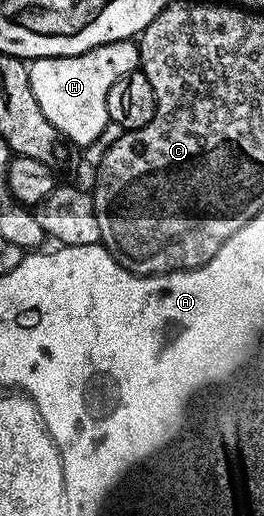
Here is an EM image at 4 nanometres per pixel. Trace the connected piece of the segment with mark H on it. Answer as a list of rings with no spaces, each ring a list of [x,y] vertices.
[[[133,39],[101,43],[81,55],[60,55],[54,59],[34,59],[28,64],[31,93],[43,109],[43,117],[70,144],[93,143],[110,126],[107,93],[119,77],[138,70],[141,48]]]

